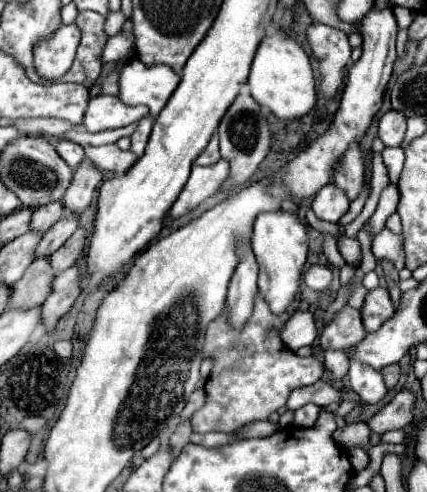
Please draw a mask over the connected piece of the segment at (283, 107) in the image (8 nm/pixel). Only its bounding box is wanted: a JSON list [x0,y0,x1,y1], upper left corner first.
[248,33,316,119]

